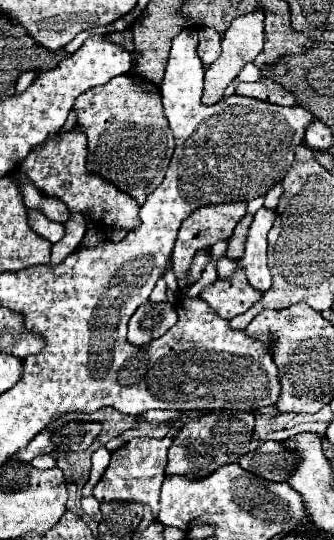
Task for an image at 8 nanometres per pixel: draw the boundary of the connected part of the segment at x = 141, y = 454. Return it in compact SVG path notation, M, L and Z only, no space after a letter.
M139 437L131 439L123 447L111 453L111 463L97 483L93 497L99 503L107 501L133 501L139 505L149 505L151 511L159 511L159 491L161 483L165 479L165 465L167 465L167 449L171 445L171 437L163 439L149 439L149 437Z

